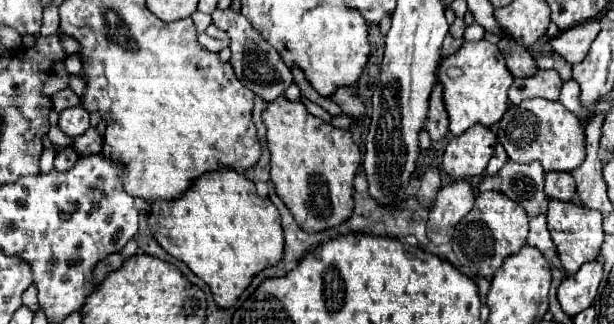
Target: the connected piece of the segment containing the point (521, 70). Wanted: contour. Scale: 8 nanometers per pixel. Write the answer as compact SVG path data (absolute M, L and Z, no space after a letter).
M502 38L498 42L498 50L502 52L502 56L506 58L506 66L514 76L526 76L526 74L534 74L538 68L534 64L534 58L530 56L528 50L524 50L520 44L516 44L514 40L506 40Z

